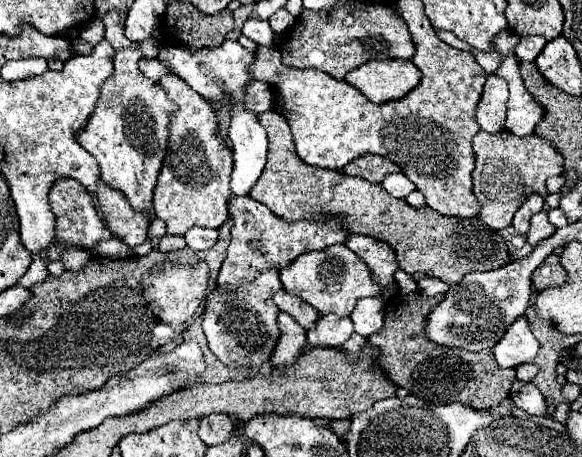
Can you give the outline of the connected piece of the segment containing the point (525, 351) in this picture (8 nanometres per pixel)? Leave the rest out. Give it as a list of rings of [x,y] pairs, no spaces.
[[[517,319],[507,333],[503,335],[503,339],[495,345],[493,355],[495,361],[505,367],[505,365],[523,365],[523,363],[531,363],[533,357],[539,351],[539,341],[533,337],[527,319]]]

